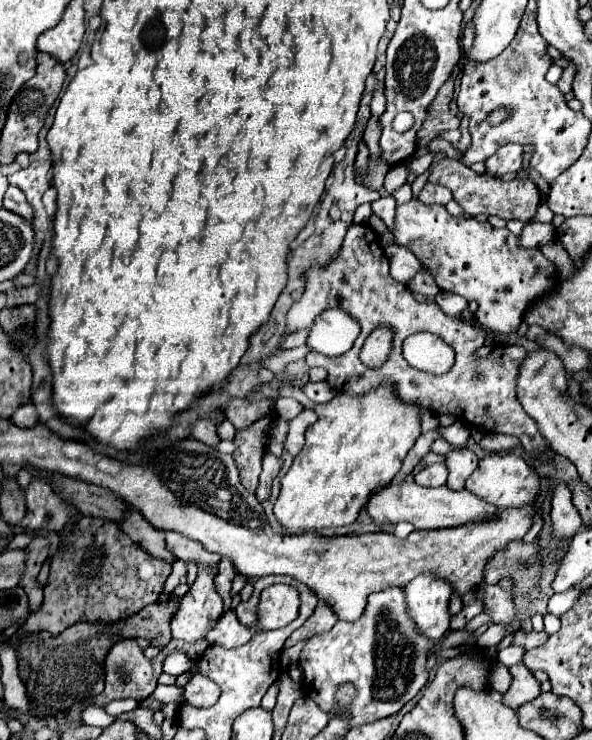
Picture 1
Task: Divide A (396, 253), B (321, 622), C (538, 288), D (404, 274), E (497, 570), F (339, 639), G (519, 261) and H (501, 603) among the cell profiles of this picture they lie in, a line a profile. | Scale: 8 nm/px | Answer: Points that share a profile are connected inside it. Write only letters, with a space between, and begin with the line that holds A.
A D
B
C G
E
F
H

